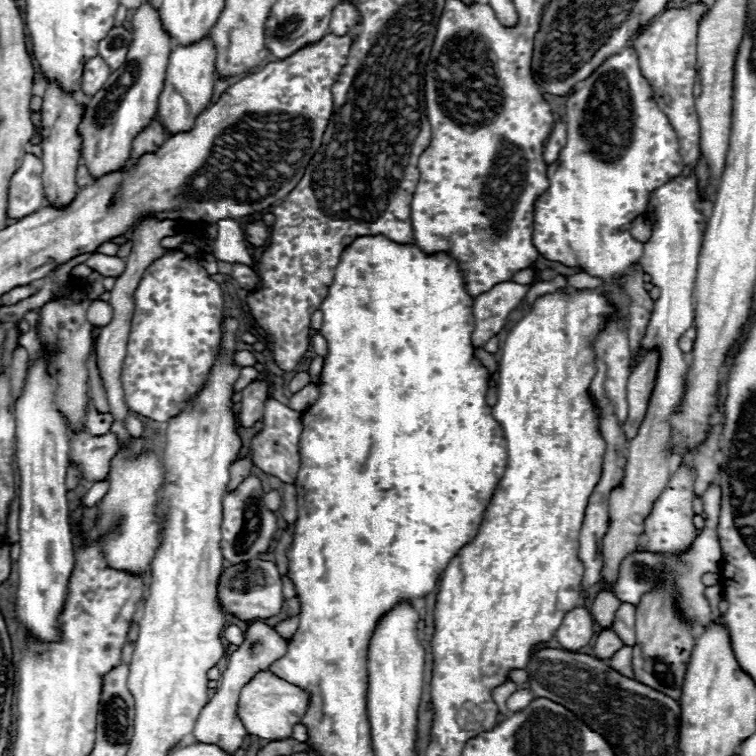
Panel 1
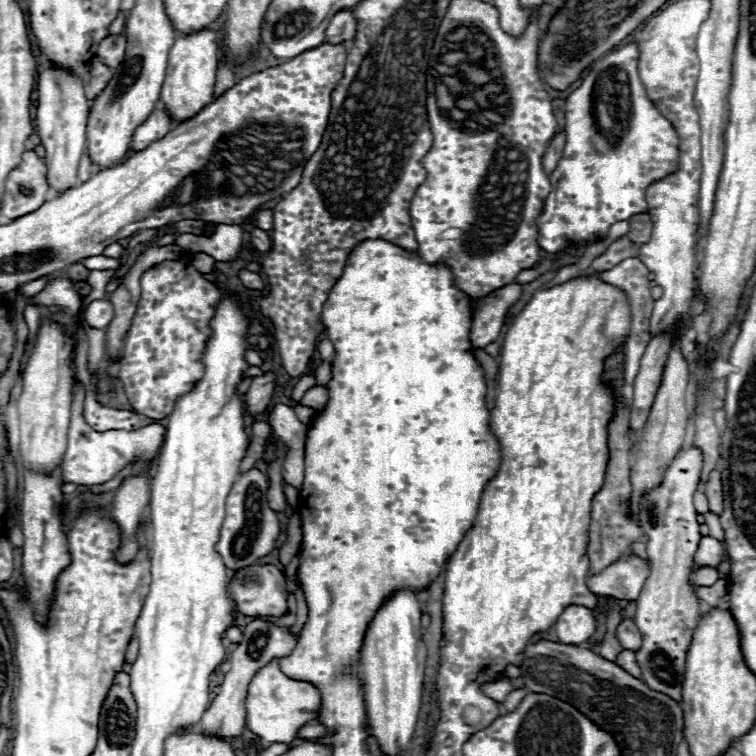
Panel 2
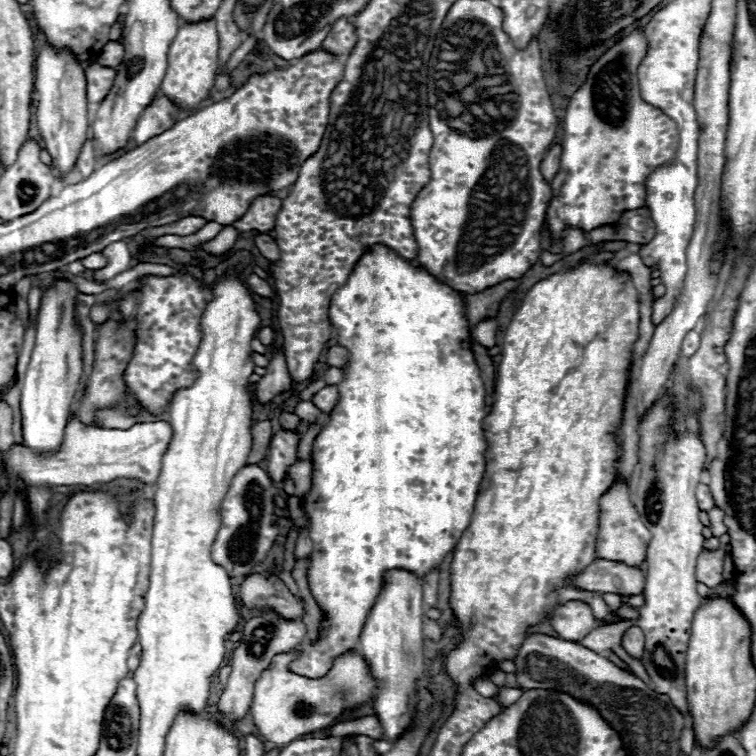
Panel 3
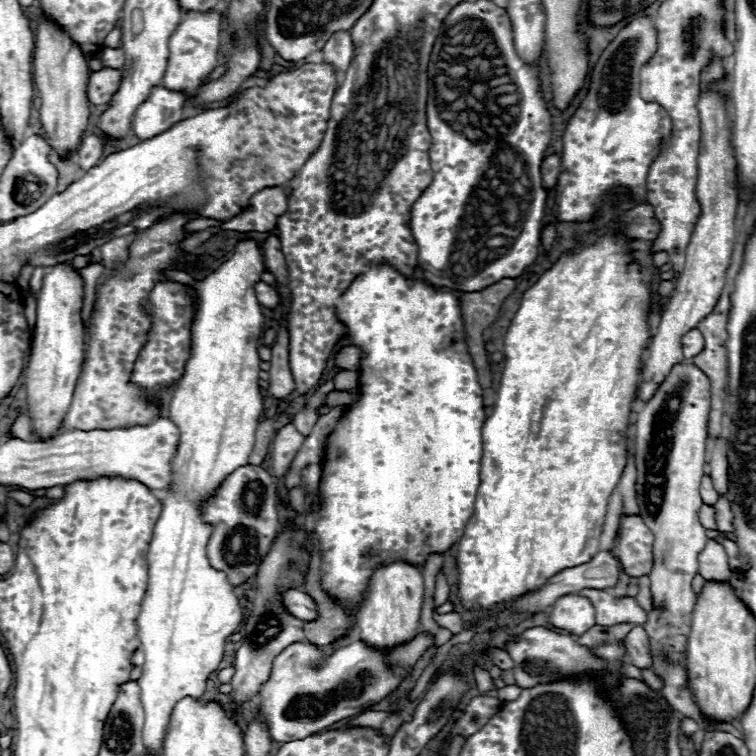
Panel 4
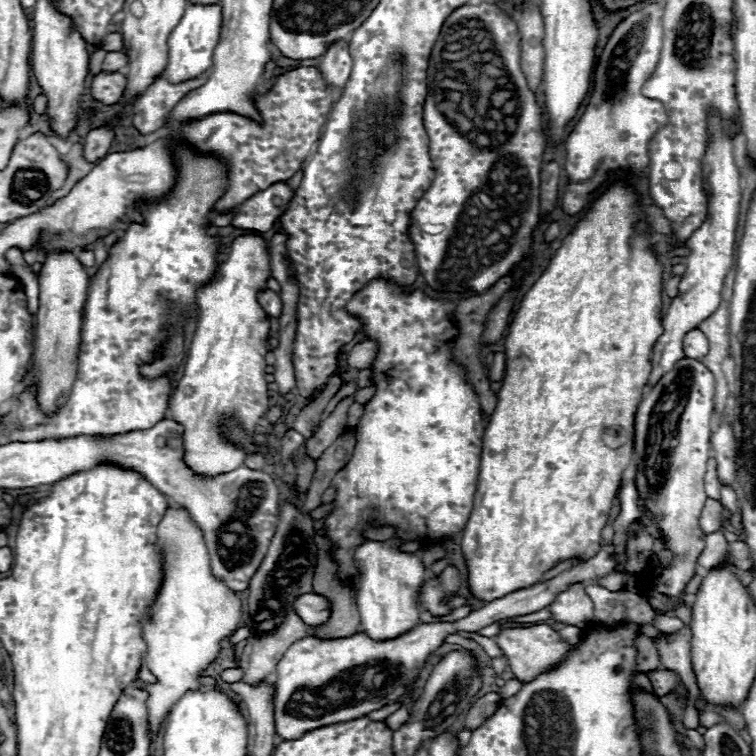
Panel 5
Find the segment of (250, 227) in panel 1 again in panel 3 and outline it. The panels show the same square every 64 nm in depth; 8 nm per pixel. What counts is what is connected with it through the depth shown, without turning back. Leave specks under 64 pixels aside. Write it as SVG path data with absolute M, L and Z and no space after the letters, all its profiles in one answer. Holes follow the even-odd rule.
M258 234L258 236L256 236L256 248L258 248L260 254L262 254L264 258L268 258L270 262L278 262L280 252L278 252L278 244L276 244L276 240L274 240L272 236L268 236L268 234Z

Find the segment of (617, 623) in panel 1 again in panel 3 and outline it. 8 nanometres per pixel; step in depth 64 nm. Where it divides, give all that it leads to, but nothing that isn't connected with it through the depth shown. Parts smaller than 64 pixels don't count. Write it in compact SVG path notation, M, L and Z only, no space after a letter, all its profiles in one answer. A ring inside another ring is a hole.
M632 626L624 632L622 636L622 646L624 650L642 662L642 656L644 656L644 644L646 644L646 638L644 638L644 632L638 628L638 626Z

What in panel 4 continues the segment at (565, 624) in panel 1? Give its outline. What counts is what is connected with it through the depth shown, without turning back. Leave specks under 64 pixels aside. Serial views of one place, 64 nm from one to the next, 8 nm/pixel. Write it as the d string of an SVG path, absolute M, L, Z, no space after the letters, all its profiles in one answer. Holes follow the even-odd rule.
M564 594L550 608L550 622L574 636L582 636L594 626L594 606L586 596Z

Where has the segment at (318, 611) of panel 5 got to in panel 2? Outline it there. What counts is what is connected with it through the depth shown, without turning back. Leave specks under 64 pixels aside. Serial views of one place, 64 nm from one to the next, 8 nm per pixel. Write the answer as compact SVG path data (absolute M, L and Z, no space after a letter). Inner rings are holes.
M248 566L230 580L236 610L246 616L284 616L288 612L288 590L284 576L274 566Z

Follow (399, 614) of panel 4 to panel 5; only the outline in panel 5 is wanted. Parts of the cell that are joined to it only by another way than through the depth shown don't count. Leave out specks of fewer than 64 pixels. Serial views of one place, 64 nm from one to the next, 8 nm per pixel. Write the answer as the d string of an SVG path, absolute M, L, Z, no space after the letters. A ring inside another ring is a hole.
M390 538L386 542L366 540L354 552L354 562L358 566L358 612L360 630L374 640L396 638L418 624L420 606L416 604L416 594L424 582L426 568L416 552L402 552L402 540Z

